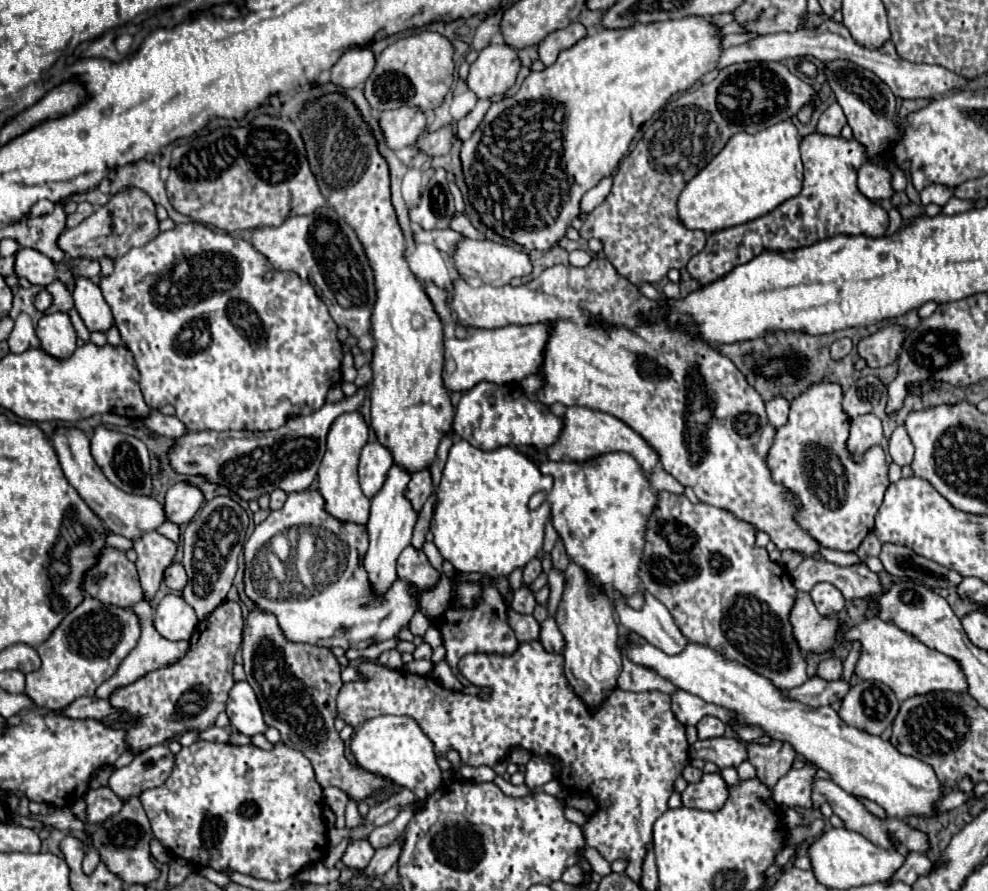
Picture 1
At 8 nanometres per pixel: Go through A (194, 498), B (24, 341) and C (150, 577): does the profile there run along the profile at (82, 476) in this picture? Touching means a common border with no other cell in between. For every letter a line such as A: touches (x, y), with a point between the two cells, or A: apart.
A: touches (164, 512)
B: apart
C: touches (144, 533)

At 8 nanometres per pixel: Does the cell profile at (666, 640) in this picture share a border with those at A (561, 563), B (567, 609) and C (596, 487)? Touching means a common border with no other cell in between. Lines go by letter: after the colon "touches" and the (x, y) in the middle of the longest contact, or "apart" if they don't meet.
A: apart
B: touches (614, 614)
C: touches (627, 603)

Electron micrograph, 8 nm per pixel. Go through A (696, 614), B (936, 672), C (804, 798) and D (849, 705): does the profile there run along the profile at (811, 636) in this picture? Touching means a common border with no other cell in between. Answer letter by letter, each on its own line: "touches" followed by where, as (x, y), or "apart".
A: touches (793, 627)
B: touches (839, 634)
C: apart
D: apart

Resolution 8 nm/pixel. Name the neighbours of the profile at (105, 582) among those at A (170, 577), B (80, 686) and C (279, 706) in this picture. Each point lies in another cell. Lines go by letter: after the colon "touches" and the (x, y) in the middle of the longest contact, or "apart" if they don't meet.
A: apart
B: touches (106, 604)
C: apart

